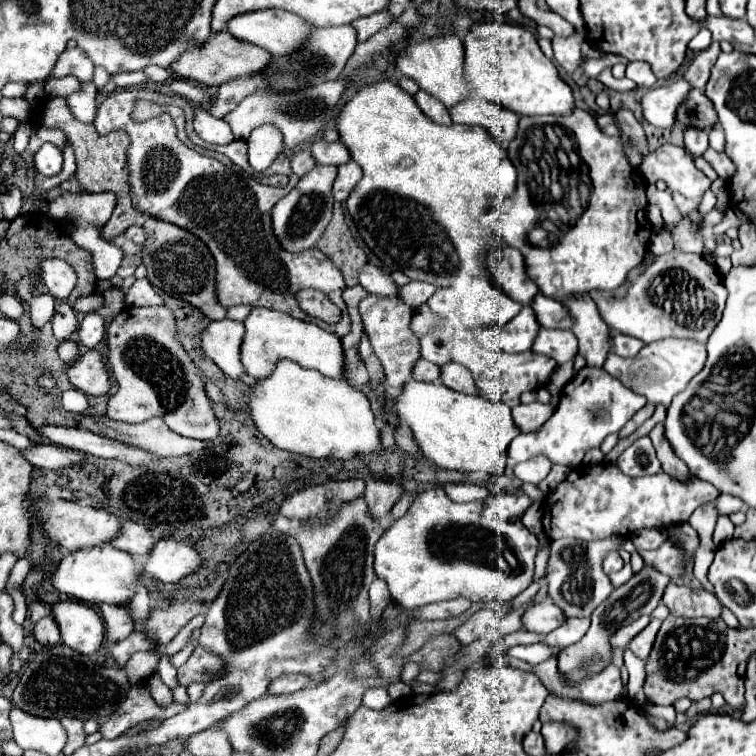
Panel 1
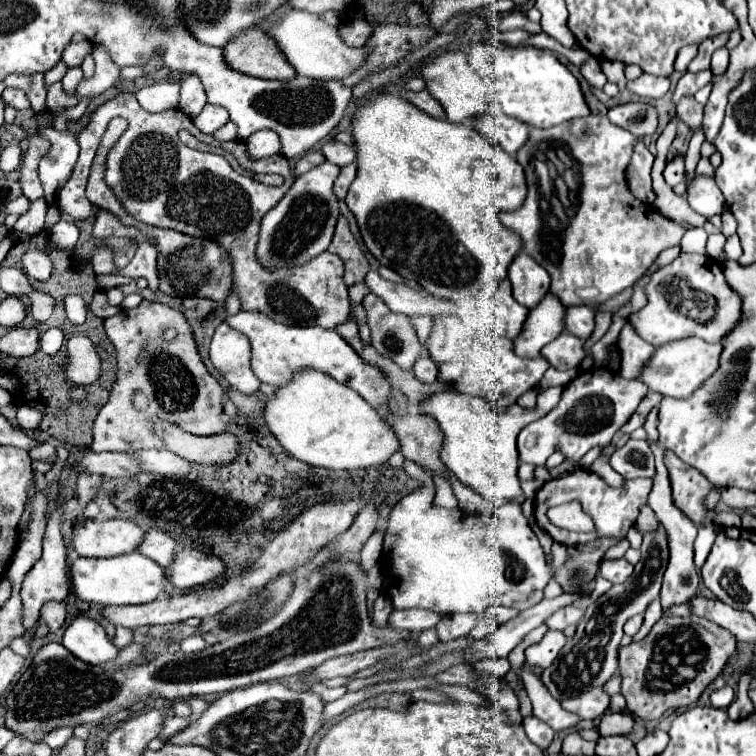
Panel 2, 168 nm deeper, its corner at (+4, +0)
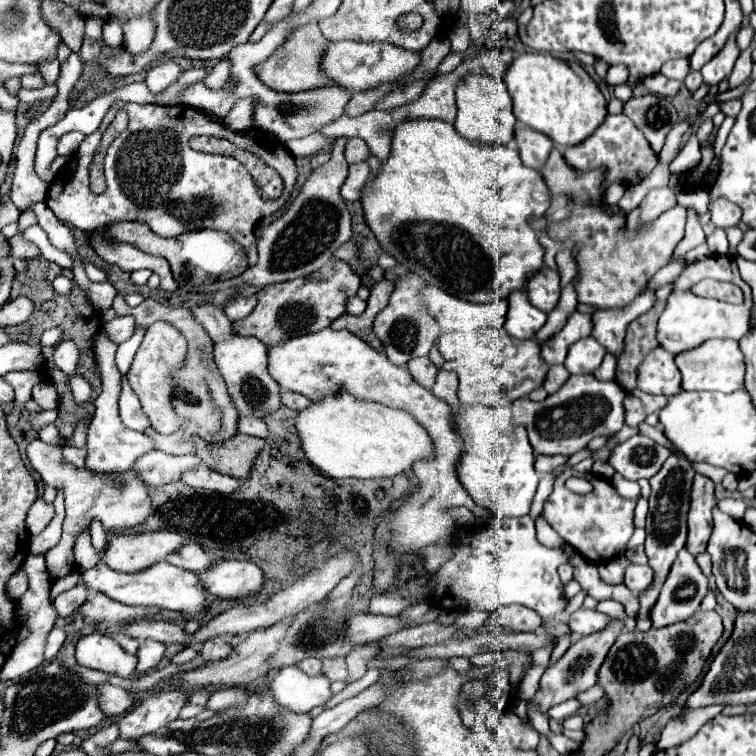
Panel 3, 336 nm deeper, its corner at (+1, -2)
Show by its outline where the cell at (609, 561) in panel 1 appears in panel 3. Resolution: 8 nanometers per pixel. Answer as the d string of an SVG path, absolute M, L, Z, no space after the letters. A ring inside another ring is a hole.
M630 565L624 575L624 583L630 591L642 593L654 581L654 569L650 565Z

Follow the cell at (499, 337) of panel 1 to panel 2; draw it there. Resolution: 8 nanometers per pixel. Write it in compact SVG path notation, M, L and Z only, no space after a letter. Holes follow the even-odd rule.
M545 295L545 299L529 311L521 335L513 339L513 353L519 357L539 357L541 347L563 333L563 309L565 307L559 303L559 299L553 299L553 295Z

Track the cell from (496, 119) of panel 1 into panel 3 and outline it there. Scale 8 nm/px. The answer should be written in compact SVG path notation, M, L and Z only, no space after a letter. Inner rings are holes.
M526 125L516 127L516 143L518 143L522 163L536 171L540 171L544 167L550 151L554 147L552 139L548 139L546 135L542 135Z

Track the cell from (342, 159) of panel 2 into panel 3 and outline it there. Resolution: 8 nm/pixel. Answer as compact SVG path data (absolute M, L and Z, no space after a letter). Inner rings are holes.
M354 137L354 139L348 141L344 153L346 153L348 163L360 163L360 161L366 161L366 159L372 155L370 147L366 145L366 141L364 141L364 139L358 139L358 137Z

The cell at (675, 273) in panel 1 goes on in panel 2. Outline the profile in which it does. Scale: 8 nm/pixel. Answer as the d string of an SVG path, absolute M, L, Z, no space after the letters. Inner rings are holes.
M681 253L671 265L665 265L651 275L645 285L645 295L647 305L633 311L627 317L627 323L631 323L637 335L653 347L691 335L717 343L741 317L741 299L725 283L719 263L705 255Z

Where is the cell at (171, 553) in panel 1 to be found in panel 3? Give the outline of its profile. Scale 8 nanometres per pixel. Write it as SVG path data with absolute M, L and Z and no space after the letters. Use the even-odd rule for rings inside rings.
M218 561L198 575L208 593L218 599L242 601L258 595L264 587L262 569L250 561Z

